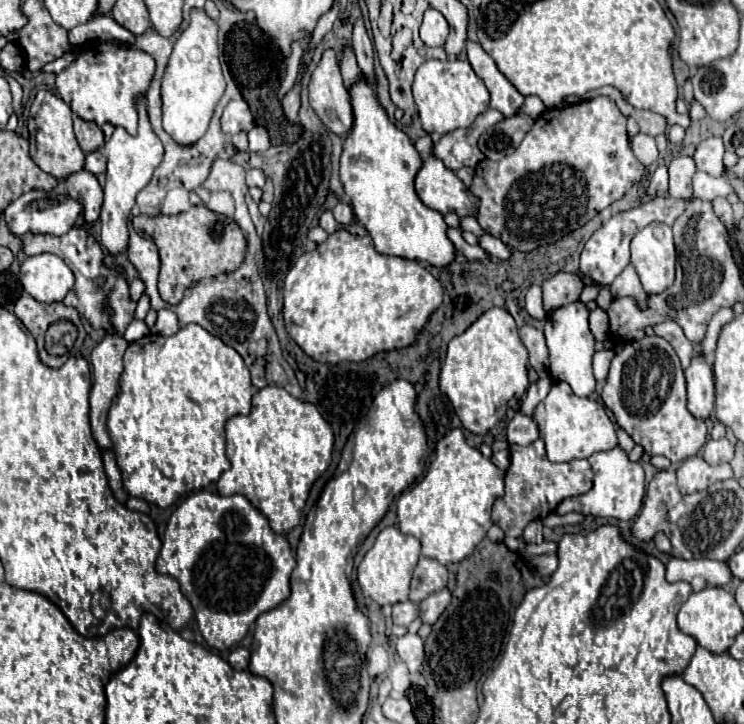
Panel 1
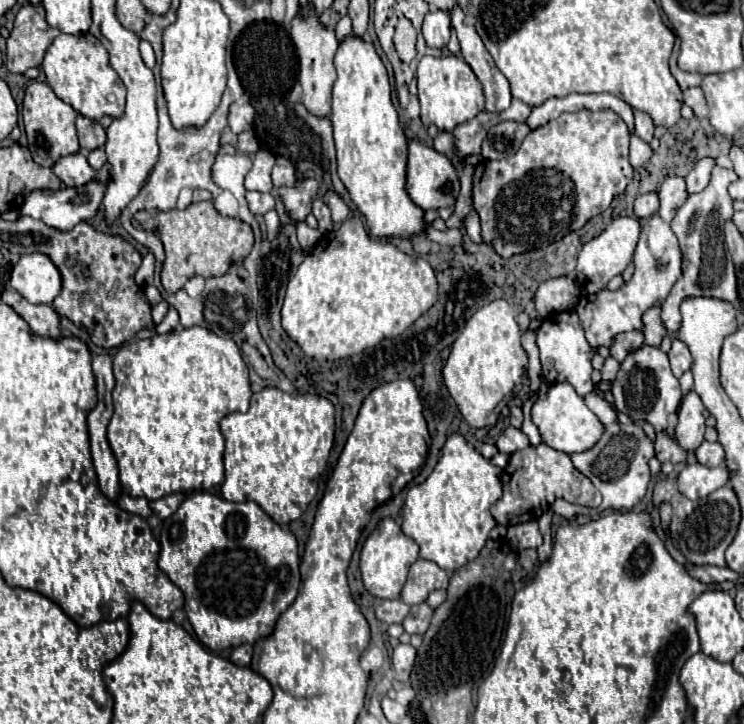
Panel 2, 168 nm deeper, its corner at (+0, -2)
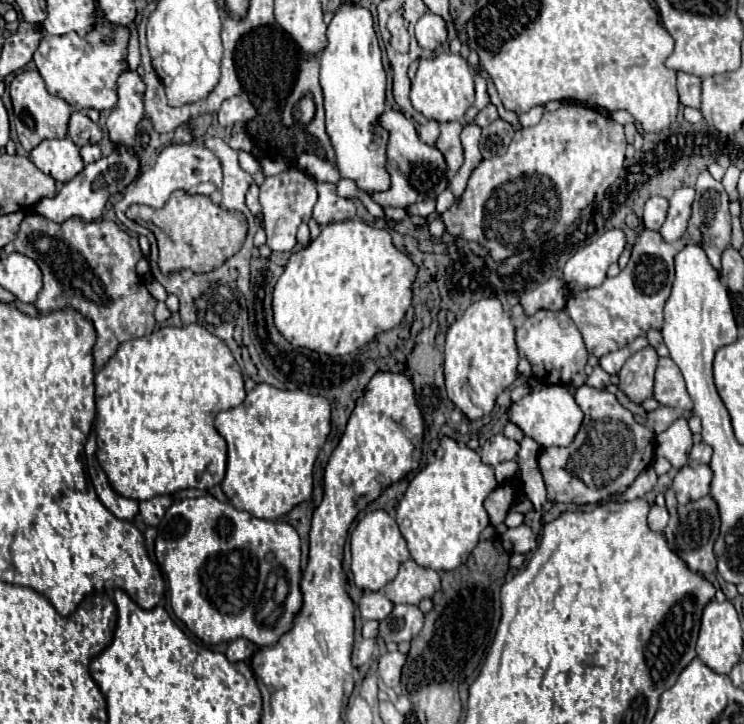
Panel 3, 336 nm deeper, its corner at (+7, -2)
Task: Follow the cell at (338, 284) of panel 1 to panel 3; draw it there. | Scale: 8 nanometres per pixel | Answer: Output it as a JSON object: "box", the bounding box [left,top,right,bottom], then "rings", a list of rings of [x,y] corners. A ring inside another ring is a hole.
{"box":[272,221,418,355],"rings":[[[362,221],[330,223],[322,229],[316,241],[290,255],[284,273],[274,285],[272,309],[276,329],[296,347],[306,347],[326,355],[348,355],[404,319],[404,313],[412,303],[410,285],[416,271],[418,269],[408,255],[394,247],[386,229],[374,229]]]}

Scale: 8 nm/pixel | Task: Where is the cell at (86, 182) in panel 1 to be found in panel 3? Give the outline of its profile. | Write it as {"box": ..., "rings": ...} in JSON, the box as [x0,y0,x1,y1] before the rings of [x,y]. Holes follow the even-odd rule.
{"box":[30,137,84,183],"rings":[[[70,137],[40,141],[30,151],[30,159],[42,173],[62,183],[74,179],[84,169],[78,147],[70,141]]]}

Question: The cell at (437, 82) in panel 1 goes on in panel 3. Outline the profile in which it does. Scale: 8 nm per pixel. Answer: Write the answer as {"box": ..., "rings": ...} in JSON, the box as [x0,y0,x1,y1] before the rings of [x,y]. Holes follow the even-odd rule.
{"box":[410,53,474,123],"rings":[[[442,53],[436,59],[422,59],[412,81],[410,99],[414,109],[426,119],[434,119],[438,123],[460,121],[466,109],[474,103],[474,75],[468,61],[460,53]]]}

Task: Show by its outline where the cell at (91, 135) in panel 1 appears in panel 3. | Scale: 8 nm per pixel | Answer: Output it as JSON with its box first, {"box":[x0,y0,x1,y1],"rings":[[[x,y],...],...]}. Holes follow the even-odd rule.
{"box":[68,111,102,145],"rings":[[[74,111],[68,123],[68,137],[78,145],[86,145],[86,143],[98,143],[102,139],[102,129],[86,115],[80,111]]]}

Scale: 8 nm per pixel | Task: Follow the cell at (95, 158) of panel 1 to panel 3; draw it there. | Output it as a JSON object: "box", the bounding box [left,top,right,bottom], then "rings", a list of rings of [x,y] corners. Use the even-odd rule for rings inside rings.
{"box":[80,145,102,163],"rings":[[[84,145],[84,147],[80,147],[80,155],[82,159],[84,159],[84,163],[92,163],[92,161],[98,161],[98,159],[102,157],[100,145]]]}

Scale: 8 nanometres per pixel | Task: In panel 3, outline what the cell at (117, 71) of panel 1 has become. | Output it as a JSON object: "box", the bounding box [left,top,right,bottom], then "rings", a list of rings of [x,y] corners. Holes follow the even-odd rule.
{"box":[34,23,130,109],"rings":[[[98,23],[86,37],[80,37],[74,31],[66,35],[44,33],[38,49],[34,51],[34,61],[46,83],[46,89],[52,95],[62,97],[70,105],[82,109],[114,109],[118,103],[118,77],[128,71],[128,39],[130,29],[116,27],[112,23]],[[114,33],[126,33],[126,37]]]}

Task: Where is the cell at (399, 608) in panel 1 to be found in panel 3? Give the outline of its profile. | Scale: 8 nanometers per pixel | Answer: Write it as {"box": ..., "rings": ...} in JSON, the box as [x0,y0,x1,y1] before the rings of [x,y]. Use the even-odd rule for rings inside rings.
{"box":[358,591,394,621],"rings":[[[366,591],[358,603],[362,619],[376,619],[382,621],[390,615],[394,603],[382,591]]]}

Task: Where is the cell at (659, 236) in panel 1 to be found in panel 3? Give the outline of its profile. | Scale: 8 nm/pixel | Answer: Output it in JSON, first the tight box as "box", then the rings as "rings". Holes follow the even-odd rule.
{"box":[564,231,676,357],"rings":[[[644,231],[632,247],[628,265],[616,277],[608,277],[600,287],[586,289],[566,301],[564,311],[572,317],[584,337],[588,353],[602,357],[632,343],[636,337],[646,335],[650,329],[662,329],[662,309],[670,297],[674,281],[674,255],[676,247],[664,243],[658,231]]]}

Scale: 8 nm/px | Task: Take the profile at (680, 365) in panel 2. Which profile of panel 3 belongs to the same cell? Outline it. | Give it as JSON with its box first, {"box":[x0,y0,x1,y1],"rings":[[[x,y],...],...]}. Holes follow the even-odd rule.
{"box":[646,357,694,433],"rings":[[[662,357],[658,361],[654,375],[654,399],[660,407],[646,413],[646,425],[654,429],[654,433],[666,431],[680,417],[690,419],[694,415],[684,377],[670,357]]]}

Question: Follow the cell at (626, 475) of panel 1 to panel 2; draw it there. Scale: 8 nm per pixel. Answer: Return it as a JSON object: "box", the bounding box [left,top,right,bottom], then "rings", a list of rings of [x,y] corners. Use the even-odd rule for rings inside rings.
{"box":[551,393,653,519],"rings":[[[589,393],[585,397],[585,403],[587,407],[601,419],[601,423],[607,427],[601,441],[585,451],[585,453],[575,453],[571,455],[571,461],[573,465],[583,473],[587,475],[593,485],[597,485],[599,493],[603,495],[603,503],[597,507],[597,509],[589,509],[589,507],[581,507],[581,505],[571,505],[569,501],[563,501],[563,499],[557,499],[553,505],[551,505],[551,511],[555,515],[561,515],[565,519],[573,519],[577,515],[599,515],[601,511],[605,509],[625,509],[625,511],[631,511],[645,495],[647,491],[647,485],[649,485],[649,479],[651,479],[651,473],[649,473],[649,467],[647,467],[647,461],[649,457],[653,455],[653,445],[651,441],[645,437],[643,429],[639,425],[621,425],[615,421],[617,413],[609,407],[609,403],[601,397],[597,397],[595,393]],[[603,475],[617,475],[615,479],[603,479]]]}

